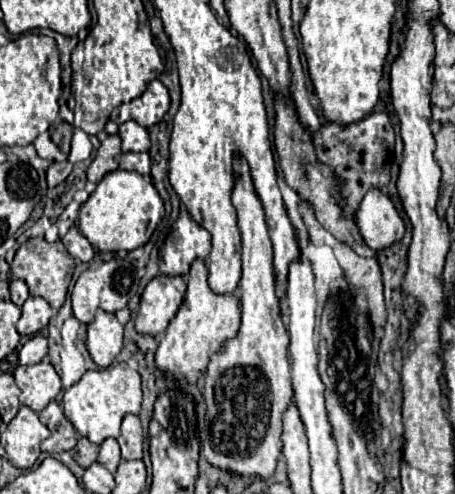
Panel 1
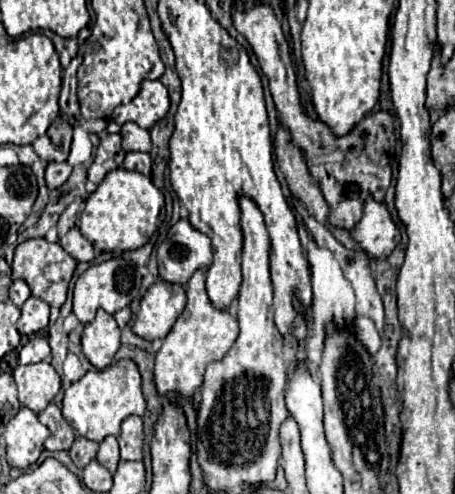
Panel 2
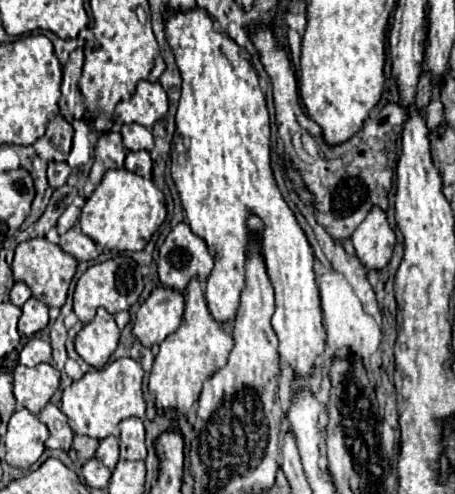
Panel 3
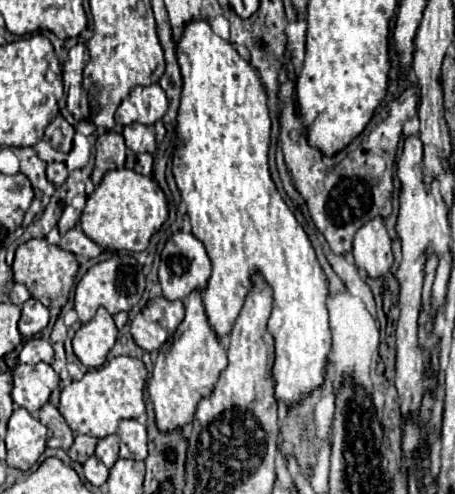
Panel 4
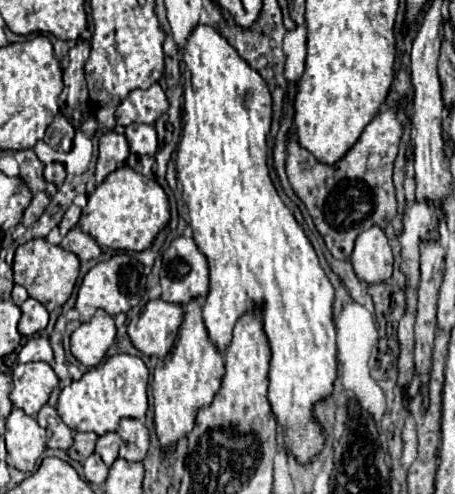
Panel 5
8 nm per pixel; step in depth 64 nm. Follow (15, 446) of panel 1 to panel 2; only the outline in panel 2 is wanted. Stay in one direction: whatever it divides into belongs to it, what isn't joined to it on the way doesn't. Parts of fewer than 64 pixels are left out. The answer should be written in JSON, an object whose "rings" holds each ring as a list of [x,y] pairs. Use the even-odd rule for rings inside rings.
{"rings":[[[20,408],[20,412],[8,422],[4,432],[8,464],[22,470],[32,466],[40,458],[48,434],[50,430],[40,424],[38,416],[32,410]]]}

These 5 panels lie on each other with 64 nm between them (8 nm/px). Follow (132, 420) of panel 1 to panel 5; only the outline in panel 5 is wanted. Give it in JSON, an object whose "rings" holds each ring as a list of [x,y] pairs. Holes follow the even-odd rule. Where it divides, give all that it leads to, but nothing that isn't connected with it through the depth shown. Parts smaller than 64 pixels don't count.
{"rings":[[[120,420],[118,434],[122,438],[120,458],[142,462],[148,452],[148,430],[140,420]]]}

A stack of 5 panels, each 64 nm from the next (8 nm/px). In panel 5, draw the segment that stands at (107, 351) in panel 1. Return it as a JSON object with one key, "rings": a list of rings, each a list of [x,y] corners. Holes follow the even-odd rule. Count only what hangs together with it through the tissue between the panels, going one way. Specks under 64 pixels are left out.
{"rings":[[[98,310],[92,316],[92,320],[80,324],[72,332],[72,336],[70,336],[72,354],[80,364],[92,368],[102,362],[106,350],[114,342],[114,336],[116,336],[114,318],[108,312]]]}

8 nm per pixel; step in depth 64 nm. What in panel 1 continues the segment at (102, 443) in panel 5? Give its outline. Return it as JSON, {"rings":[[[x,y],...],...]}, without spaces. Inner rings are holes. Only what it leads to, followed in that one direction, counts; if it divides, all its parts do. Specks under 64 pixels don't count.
{"rings":[[[106,438],[106,440],[100,444],[98,462],[100,462],[102,466],[106,466],[112,474],[116,474],[116,468],[118,468],[118,462],[120,462],[120,448],[118,448],[116,438]]]}

